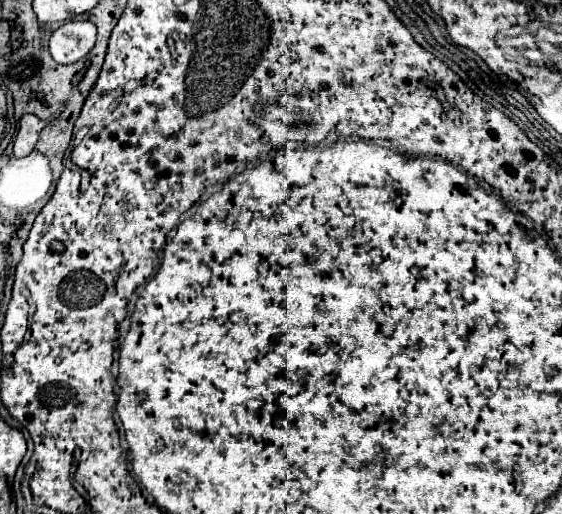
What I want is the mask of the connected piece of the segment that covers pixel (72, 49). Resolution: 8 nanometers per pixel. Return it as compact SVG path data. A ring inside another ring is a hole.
M90 20L62 24L50 36L50 54L58 64L72 64L86 56L96 42L96 26Z

